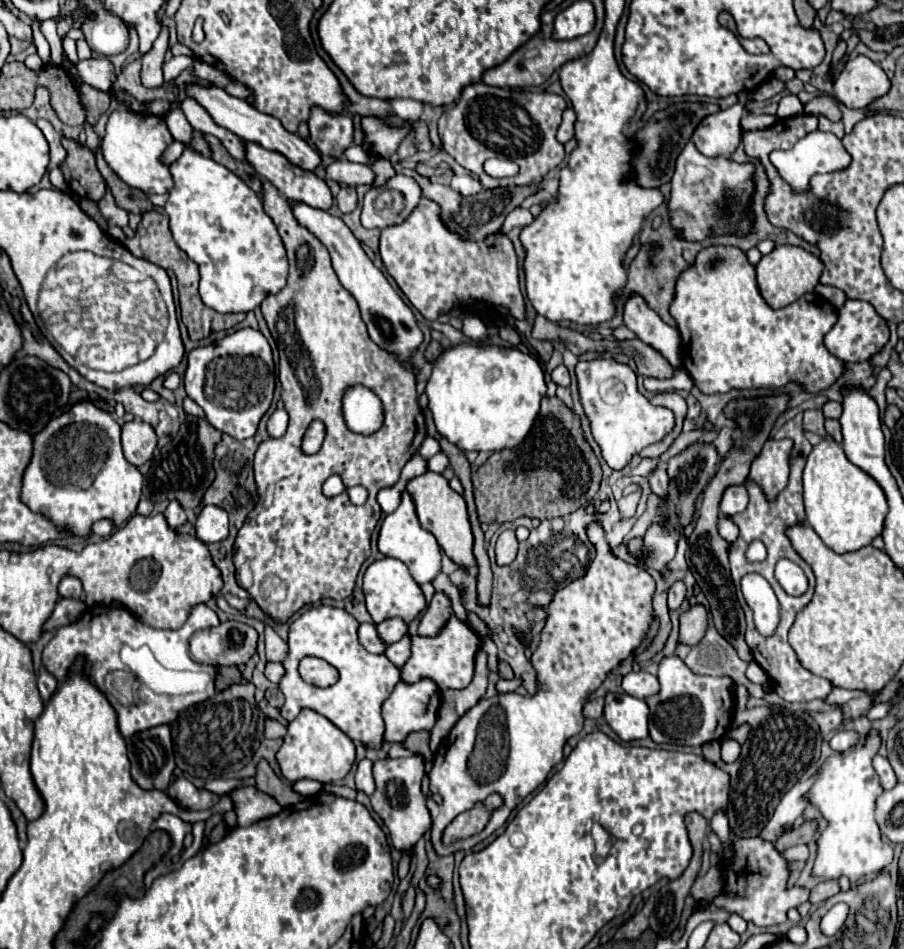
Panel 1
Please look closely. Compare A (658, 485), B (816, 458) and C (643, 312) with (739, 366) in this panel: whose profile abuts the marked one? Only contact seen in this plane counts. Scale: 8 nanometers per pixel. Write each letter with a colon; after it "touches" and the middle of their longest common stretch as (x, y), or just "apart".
A: apart
B: apart
C: touches (680, 346)

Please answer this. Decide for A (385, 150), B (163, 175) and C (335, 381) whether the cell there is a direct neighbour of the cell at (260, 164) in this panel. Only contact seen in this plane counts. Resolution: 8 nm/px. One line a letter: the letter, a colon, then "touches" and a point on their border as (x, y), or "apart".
A: apart
B: apart
C: touches (277, 190)

